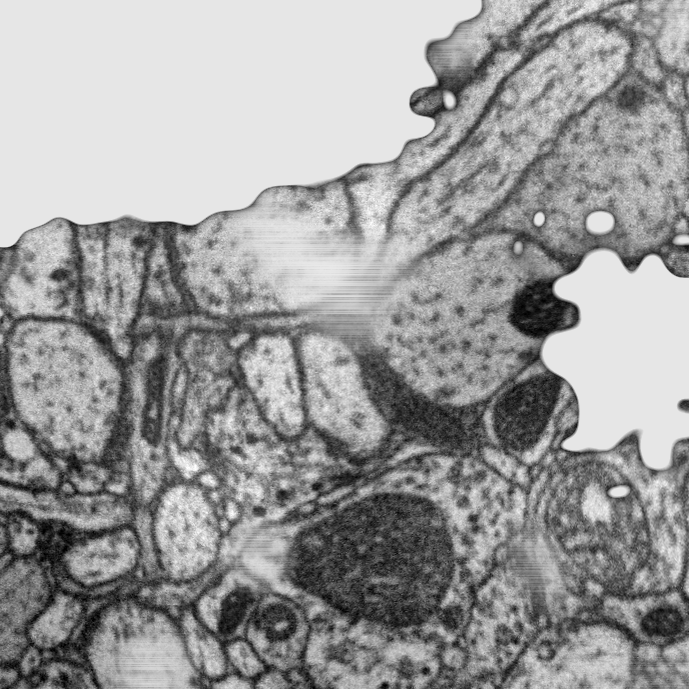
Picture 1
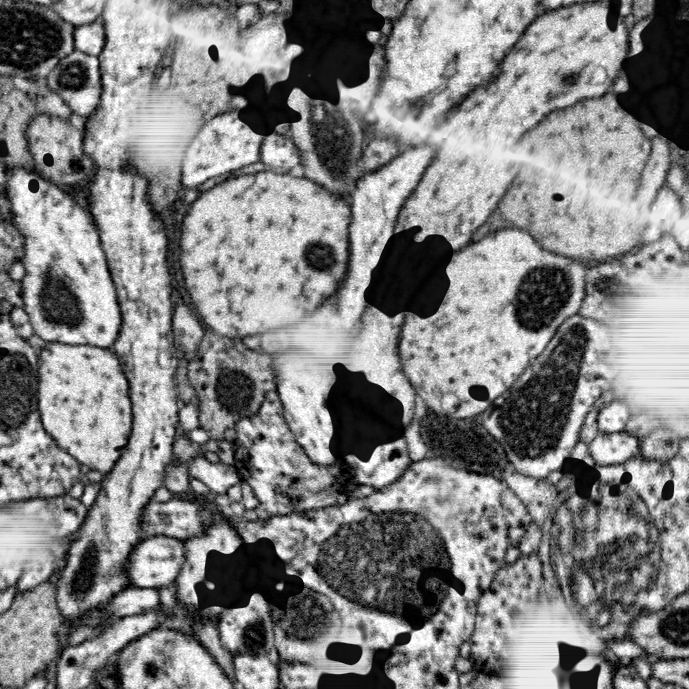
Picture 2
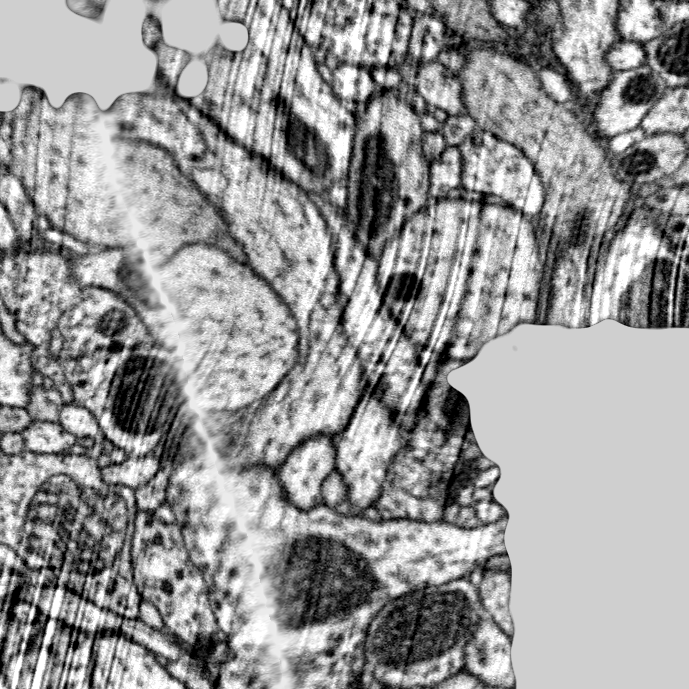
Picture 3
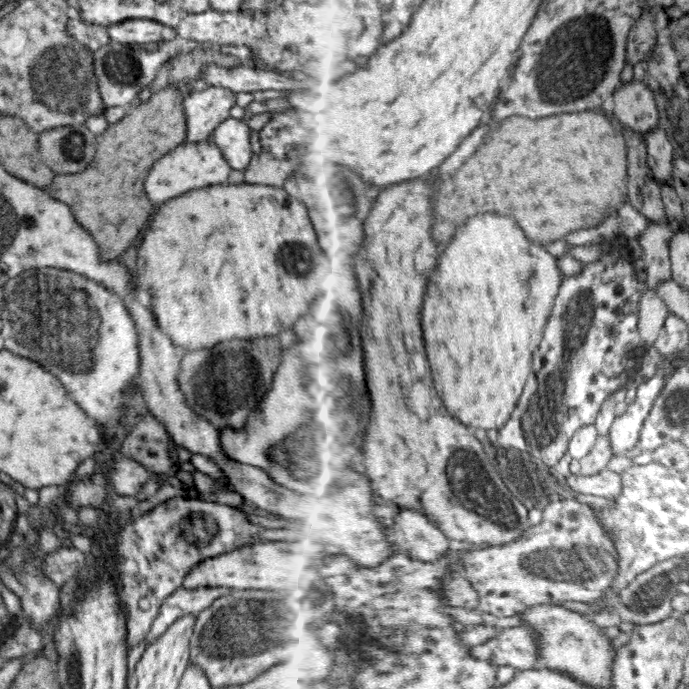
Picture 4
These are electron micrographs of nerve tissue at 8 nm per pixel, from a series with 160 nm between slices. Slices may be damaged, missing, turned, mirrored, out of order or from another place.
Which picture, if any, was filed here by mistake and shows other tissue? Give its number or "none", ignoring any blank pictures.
none

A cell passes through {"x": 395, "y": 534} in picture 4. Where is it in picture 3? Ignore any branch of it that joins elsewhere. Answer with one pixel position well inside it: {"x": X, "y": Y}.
{"x": 302, "y": 473}

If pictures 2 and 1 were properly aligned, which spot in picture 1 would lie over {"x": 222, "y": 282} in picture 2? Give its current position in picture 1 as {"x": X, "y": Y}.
{"x": 208, "y": 270}

